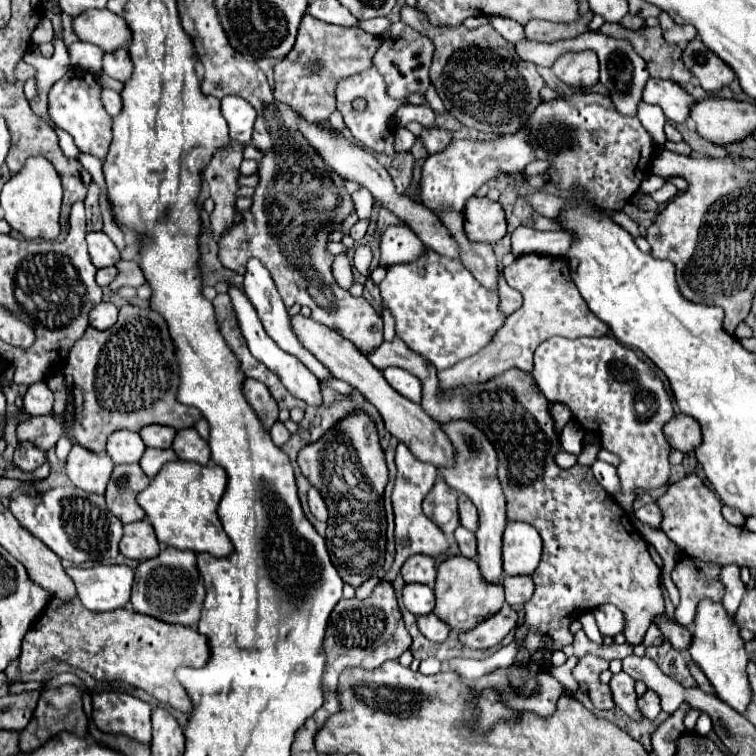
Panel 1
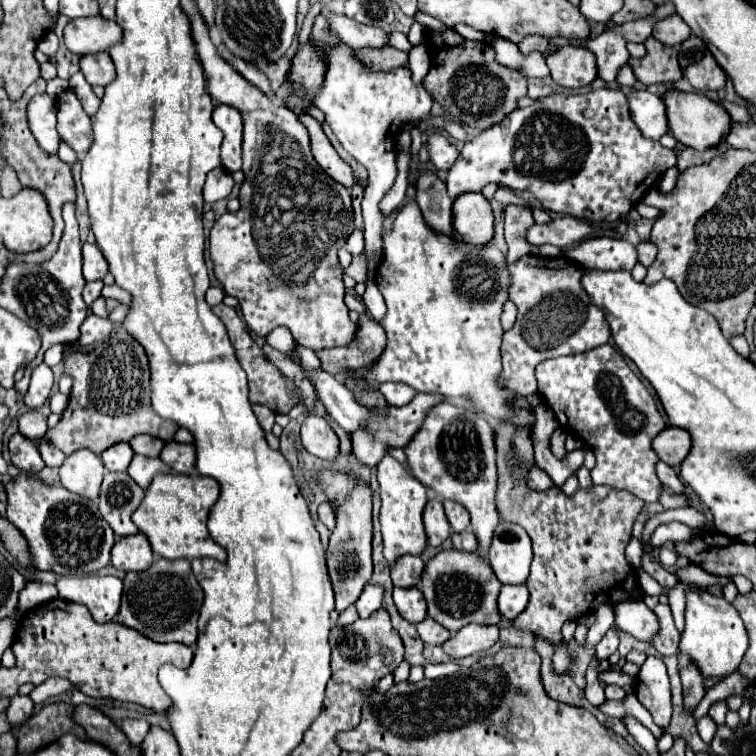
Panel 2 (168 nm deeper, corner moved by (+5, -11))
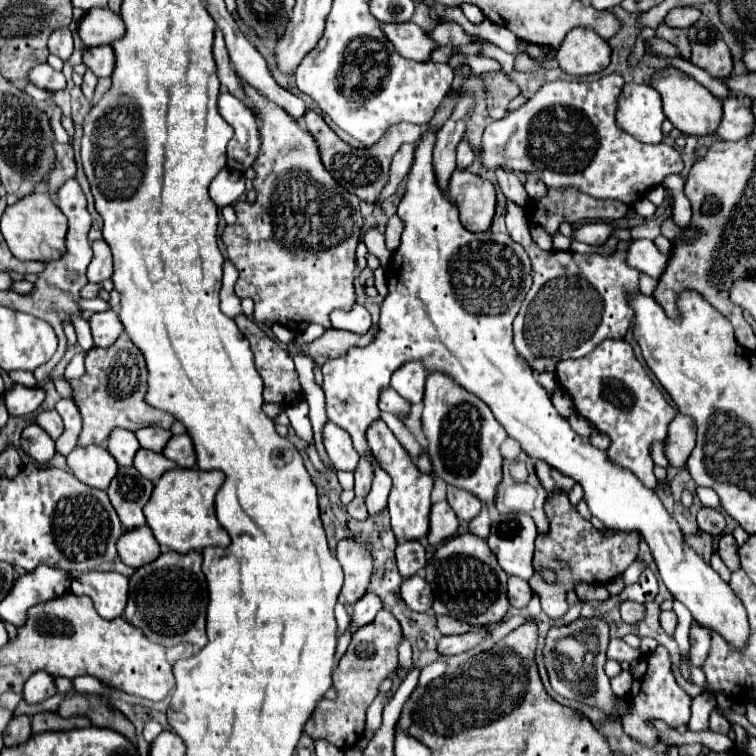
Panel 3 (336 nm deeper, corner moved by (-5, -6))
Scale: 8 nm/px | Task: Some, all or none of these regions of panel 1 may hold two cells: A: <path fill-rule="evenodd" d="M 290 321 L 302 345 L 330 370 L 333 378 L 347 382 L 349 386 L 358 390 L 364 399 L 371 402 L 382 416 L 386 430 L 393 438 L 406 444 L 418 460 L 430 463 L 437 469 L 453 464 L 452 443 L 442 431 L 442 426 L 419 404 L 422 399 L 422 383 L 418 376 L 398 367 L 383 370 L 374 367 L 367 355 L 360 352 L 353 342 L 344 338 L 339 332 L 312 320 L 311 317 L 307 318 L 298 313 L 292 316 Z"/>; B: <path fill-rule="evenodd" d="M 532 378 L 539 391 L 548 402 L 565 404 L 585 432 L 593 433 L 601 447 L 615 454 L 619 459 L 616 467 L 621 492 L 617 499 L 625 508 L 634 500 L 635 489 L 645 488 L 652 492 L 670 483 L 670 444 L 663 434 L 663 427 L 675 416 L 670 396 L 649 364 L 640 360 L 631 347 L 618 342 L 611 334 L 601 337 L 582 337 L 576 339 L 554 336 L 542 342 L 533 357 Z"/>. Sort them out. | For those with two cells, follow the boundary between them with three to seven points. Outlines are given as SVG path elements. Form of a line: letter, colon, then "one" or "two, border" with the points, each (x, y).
A: two, border (382, 370), (383, 377), (398, 392), (418, 403)
B: one

